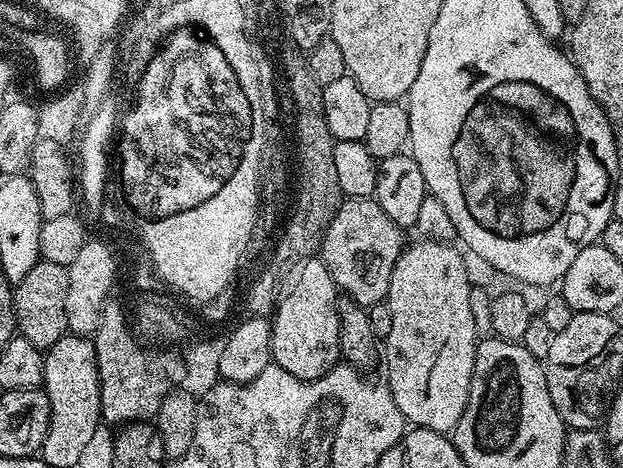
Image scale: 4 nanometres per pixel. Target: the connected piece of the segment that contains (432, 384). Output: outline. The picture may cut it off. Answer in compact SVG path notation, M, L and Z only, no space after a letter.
M422 238L421 243L410 242L402 251L399 261L395 261L395 269L391 273L391 285L389 286L389 293L387 302L391 309L391 333L387 333L383 337L383 363L385 359L385 375L387 386L390 393L393 395L395 405L399 405L399 409L405 415L406 420L414 428L425 427L428 430L433 430L442 433L452 432L453 428L457 426L459 417L463 417L463 409L469 400L471 393L471 377L475 369L475 353L477 352L477 344L479 336L476 331L475 317L471 315L470 296L471 296L471 280L469 280L469 271L465 268L465 259L459 252L453 248L452 242L440 243L434 239Z

